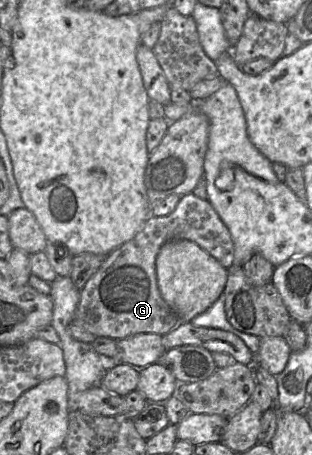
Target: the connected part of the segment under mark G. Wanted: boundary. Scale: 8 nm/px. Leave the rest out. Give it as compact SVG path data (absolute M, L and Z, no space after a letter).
M193 193L180 197L176 209L167 216L151 215L128 242L114 249L80 290L74 322L96 337L124 339L139 333L167 334L181 322L161 296L156 276L156 258L161 247L174 239L195 242L226 269L234 264L234 242L227 226L211 203Z

